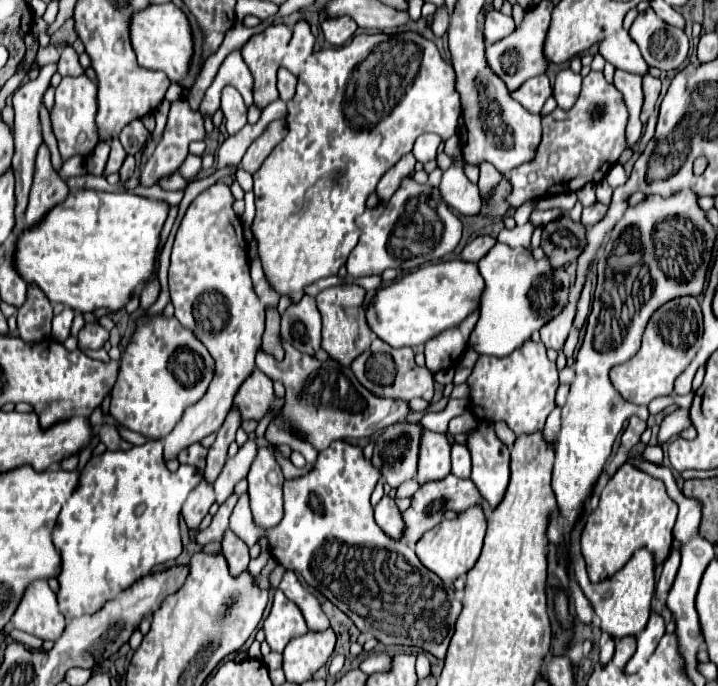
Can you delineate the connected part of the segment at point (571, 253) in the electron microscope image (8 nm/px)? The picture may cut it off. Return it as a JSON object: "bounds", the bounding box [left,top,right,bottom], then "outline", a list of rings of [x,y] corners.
{"bounds":[542,213,586,265],"outline":[[[562,213],[544,227],[542,249],[552,265],[574,263],[586,249],[586,225],[572,221],[568,213]]]}

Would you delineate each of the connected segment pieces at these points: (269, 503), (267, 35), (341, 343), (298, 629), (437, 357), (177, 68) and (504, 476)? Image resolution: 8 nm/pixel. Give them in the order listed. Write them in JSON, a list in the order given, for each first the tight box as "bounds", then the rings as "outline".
[{"bounds":[248,449,284,531],"outline":[[[260,449],[248,473],[248,497],[254,523],[264,531],[276,527],[284,517],[284,475],[270,449]]]},{"bounds":[242,25,292,109],"outline":[[[270,25],[262,33],[252,35],[242,47],[244,63],[254,77],[254,103],[262,109],[278,99],[276,71],[290,39],[292,31],[286,25]]]},{"bounds":[316,283,374,365],"outline":[[[354,283],[336,285],[316,295],[318,309],[322,313],[322,349],[326,349],[328,355],[342,365],[350,365],[364,349],[370,347],[374,339],[374,333],[366,319],[364,297],[366,289]]]},{"bounds":[262,589,308,653],"outline":[[[276,589],[272,611],[266,617],[262,629],[266,633],[270,649],[278,653],[282,653],[282,649],[292,637],[300,637],[302,633],[308,631],[300,609],[280,589]]]},{"bounds":[426,313,478,373],"outline":[[[472,313],[466,323],[458,329],[450,329],[450,333],[440,333],[438,337],[426,343],[426,367],[436,373],[440,369],[450,369],[458,365],[458,359],[468,347],[468,337],[478,321],[478,313]]]},{"bounds":[130,3,194,83],"outline":[[[164,3],[164,5],[152,5],[142,13],[136,13],[130,25],[130,33],[138,63],[142,67],[166,73],[172,83],[180,83],[188,75],[194,55],[194,43],[192,43],[192,27],[188,15],[180,7],[176,7],[174,3]]]},{"bounds":[466,423,510,507],"outline":[[[492,423],[468,431],[466,447],[472,455],[472,481],[482,497],[496,507],[506,491],[510,479],[510,451],[496,437]]]}]

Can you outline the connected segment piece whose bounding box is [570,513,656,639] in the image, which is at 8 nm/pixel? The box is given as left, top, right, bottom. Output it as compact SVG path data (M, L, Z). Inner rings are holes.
M586 513L582 514L570 534L570 558L574 577L578 585L582 587L582 591L586 593L586 597L592 601L592 605L594 605L598 617L600 617L602 631L608 631L614 639L620 639L620 637L626 637L626 635L638 635L648 623L650 603L652 603L652 595L654 595L654 587L656 587L654 553L646 547L638 549L618 573L614 573L610 579L606 579L602 583L592 585L587 576L586 563L580 546L580 536L586 523L586 517Z

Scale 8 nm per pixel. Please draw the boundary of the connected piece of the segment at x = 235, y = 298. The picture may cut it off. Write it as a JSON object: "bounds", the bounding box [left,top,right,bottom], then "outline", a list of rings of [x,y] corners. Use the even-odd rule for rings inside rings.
{"bounds":[164,181,264,461],"outline":[[[218,181],[190,203],[176,231],[168,271],[176,319],[204,343],[214,357],[216,369],[206,395],[186,409],[176,429],[164,437],[164,461],[178,459],[182,449],[220,429],[232,407],[234,393],[254,369],[254,357],[264,333],[264,309],[252,289],[242,223],[232,205],[230,187]]]}

